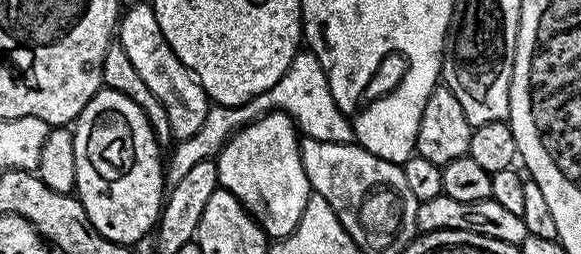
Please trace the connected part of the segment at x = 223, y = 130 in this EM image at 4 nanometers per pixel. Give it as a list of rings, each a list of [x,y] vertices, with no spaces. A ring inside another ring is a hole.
[[[300,50],[292,58],[288,70],[264,94],[252,98],[247,104],[240,106],[224,106],[221,102],[215,103],[208,110],[208,118],[200,125],[200,130],[192,134],[192,138],[184,138],[173,145],[174,153],[169,153],[168,163],[164,168],[164,176],[171,185],[180,182],[184,174],[188,174],[191,164],[204,162],[208,154],[217,153],[219,147],[226,143],[234,133],[246,127],[251,120],[273,111],[287,113],[294,121],[299,133],[312,140],[327,140],[349,144],[354,140],[354,126],[348,119],[347,113],[336,106],[336,98],[332,98],[332,90],[328,86],[328,78],[324,74],[324,66],[316,58],[316,54],[309,50]]]

